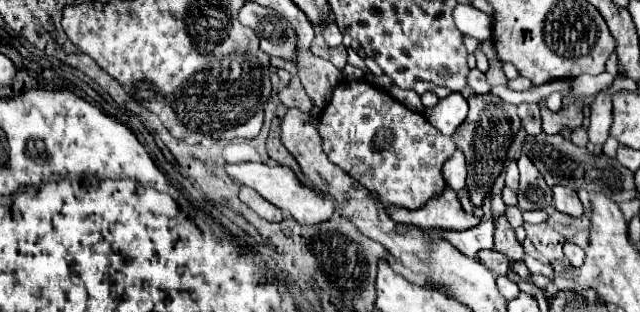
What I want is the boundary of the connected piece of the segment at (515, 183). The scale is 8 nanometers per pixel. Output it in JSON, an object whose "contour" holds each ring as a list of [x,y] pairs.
{"contour":[[[511,161],[507,167],[507,179],[505,179],[505,187],[517,191],[519,189],[519,171],[517,171],[517,163]]]}

